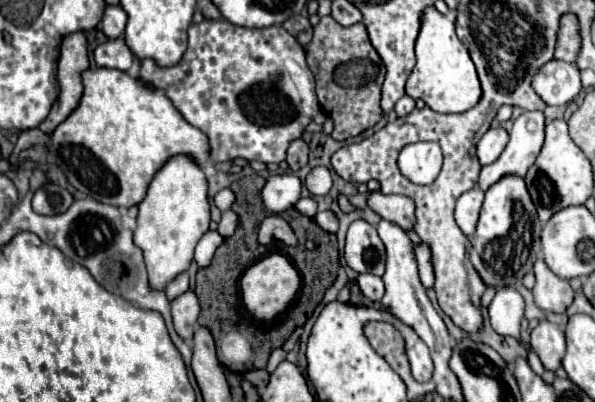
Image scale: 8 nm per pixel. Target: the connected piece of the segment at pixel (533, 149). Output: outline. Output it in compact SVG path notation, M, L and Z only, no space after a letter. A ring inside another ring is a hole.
M523 111L523 115L515 119L509 137L511 139L501 157L495 163L485 165L481 169L479 175L481 191L487 191L493 183L497 183L497 179L509 173L525 177L527 169L535 163L537 155L541 153L545 141L543 111Z

